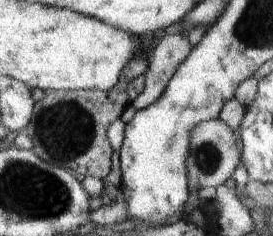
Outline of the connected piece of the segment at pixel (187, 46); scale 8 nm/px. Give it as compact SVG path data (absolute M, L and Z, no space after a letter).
M172 29L169 30L161 40L154 41L153 47L147 52L148 68L144 73L145 82L143 92L135 97L130 103L136 110L145 109L161 97L168 81L173 77L179 64L189 55L189 53L191 53L192 46L187 37L187 33L183 33L183 31L177 29Z

